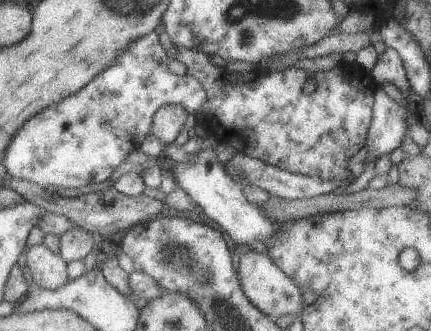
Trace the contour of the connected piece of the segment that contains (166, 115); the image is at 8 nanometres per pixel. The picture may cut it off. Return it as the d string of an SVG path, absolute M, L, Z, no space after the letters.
M173 103L163 108L156 114L153 134L163 144L175 144L185 130L190 112L183 106Z

